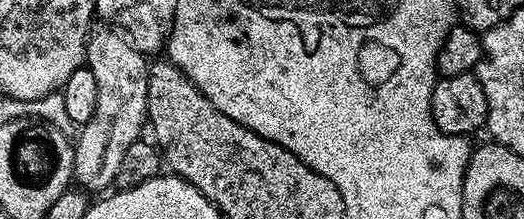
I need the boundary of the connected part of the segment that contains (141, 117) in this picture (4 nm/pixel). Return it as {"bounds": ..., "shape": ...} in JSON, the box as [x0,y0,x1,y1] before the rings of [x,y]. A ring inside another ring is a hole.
{"bounds":[74,25,149,173],"shape":[[[100,25],[88,36],[86,66],[94,73],[98,85],[98,105],[94,115],[79,128],[74,147],[82,147],[82,171],[113,171],[118,173],[126,149],[141,138],[140,130],[148,123],[149,60],[130,45],[119,31]]]}

